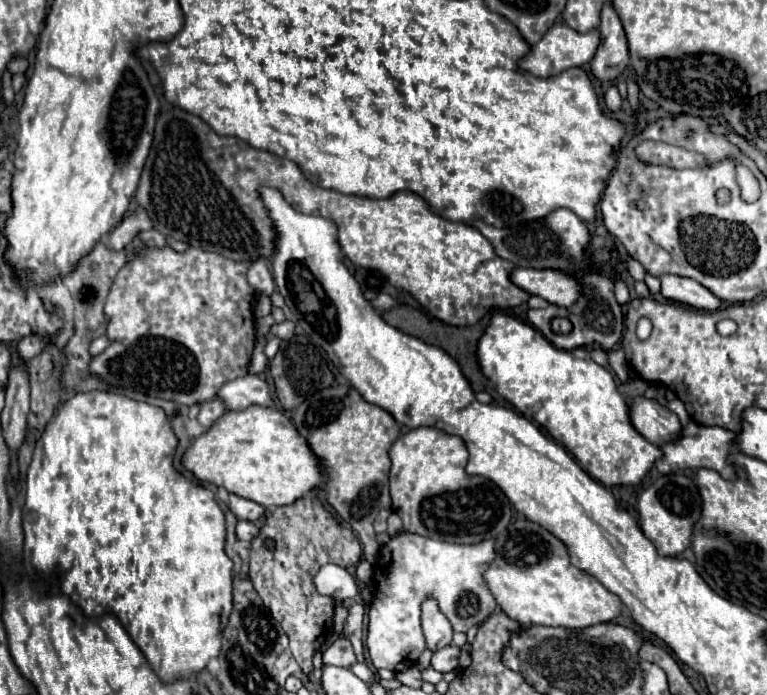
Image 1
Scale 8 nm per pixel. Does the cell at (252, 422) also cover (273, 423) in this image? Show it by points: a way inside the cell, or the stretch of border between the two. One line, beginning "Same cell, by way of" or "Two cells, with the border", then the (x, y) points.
Same cell, by way of (260, 426)

